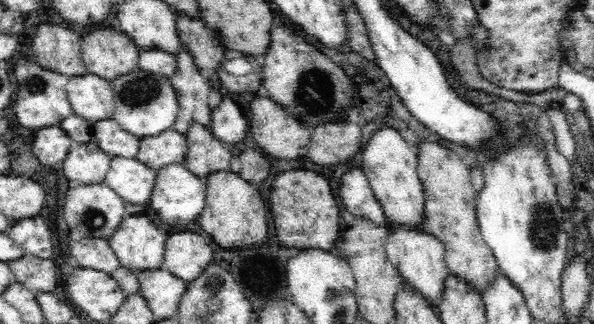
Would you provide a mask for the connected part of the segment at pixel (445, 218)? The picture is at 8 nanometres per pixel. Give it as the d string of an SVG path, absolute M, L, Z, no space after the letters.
M433 142L418 144L417 174L425 193L425 218L422 229L443 242L445 263L450 275L457 276L471 285L479 294L497 276L498 262L493 251L483 241L476 217L477 192L473 190L469 169L461 158L448 149Z

